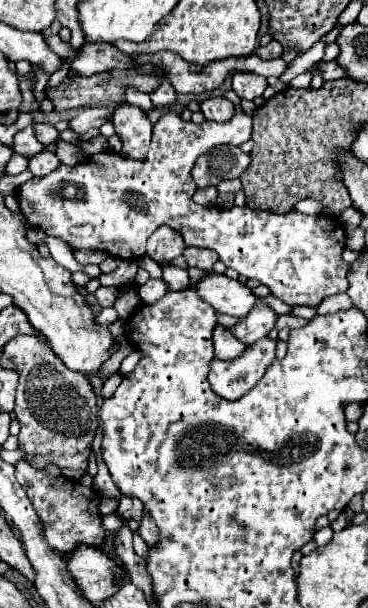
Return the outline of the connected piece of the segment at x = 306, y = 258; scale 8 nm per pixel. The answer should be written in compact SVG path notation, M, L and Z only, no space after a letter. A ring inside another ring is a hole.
M237 110L225 122L205 120L203 124L195 124L191 120L185 122L177 112L165 112L153 126L151 148L145 160L129 160L115 152L99 152L77 166L61 164L51 174L43 178L31 178L19 186L19 208L33 228L39 228L49 236L63 238L73 250L103 250L123 260L141 258L145 254L147 238L161 224L167 224L183 236L187 246L215 250L227 268L237 270L243 278L255 278L261 284L269 286L271 294L275 294L285 304L319 306L325 296L347 290L349 266L341 262L341 252L345 248L345 230L337 224L337 218L307 216L297 212L275 214L267 210L251 210L247 206L221 210L217 206L207 208L193 202L195 182L191 178L191 160L199 158L215 146L240 146L251 139L252 127L252 117L247 116L243 110Z

